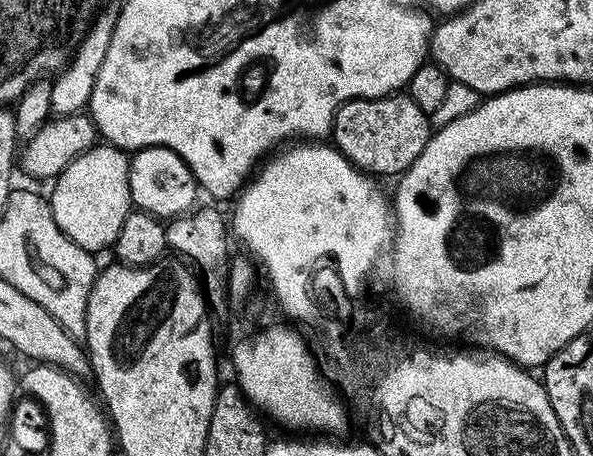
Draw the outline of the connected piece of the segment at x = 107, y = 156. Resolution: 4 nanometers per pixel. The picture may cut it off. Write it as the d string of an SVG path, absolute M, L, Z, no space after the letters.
M96 144L69 162L53 179L52 186L54 191L48 194L50 211L64 236L85 250L109 251L120 236L120 228L124 228L124 220L132 209L127 151L109 144Z

